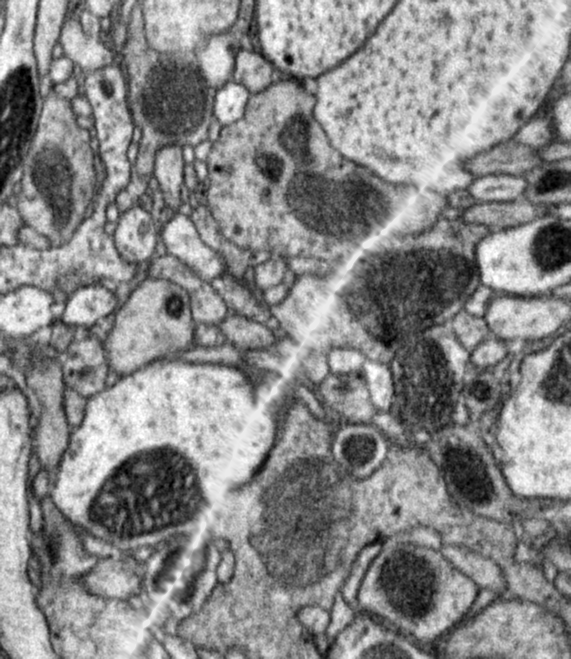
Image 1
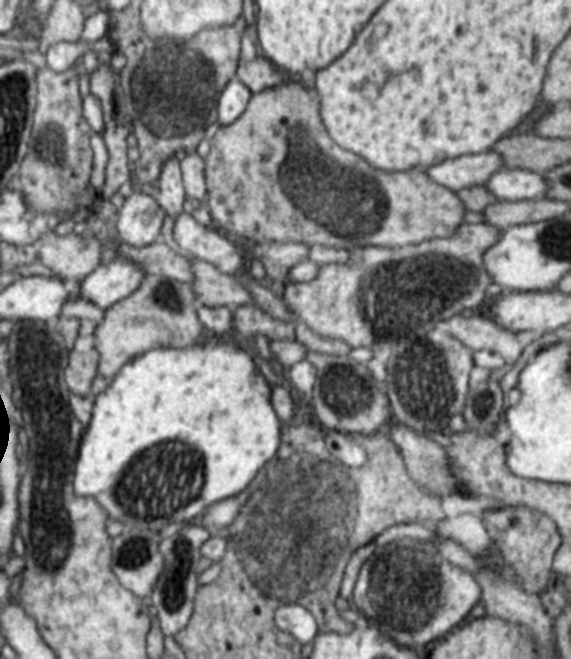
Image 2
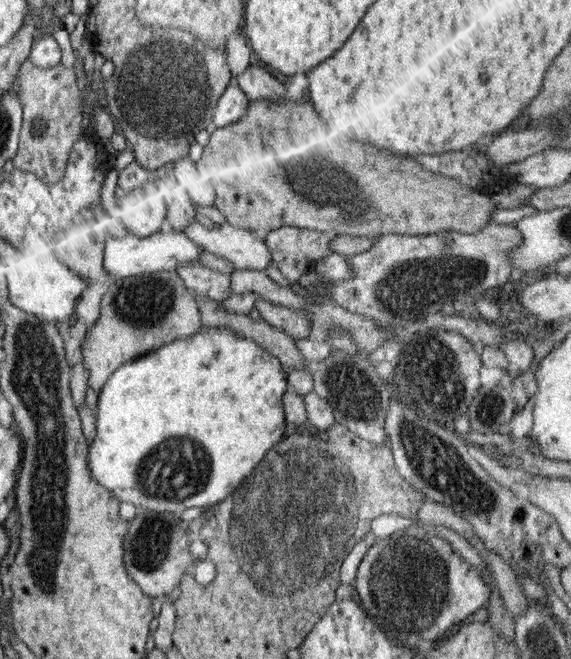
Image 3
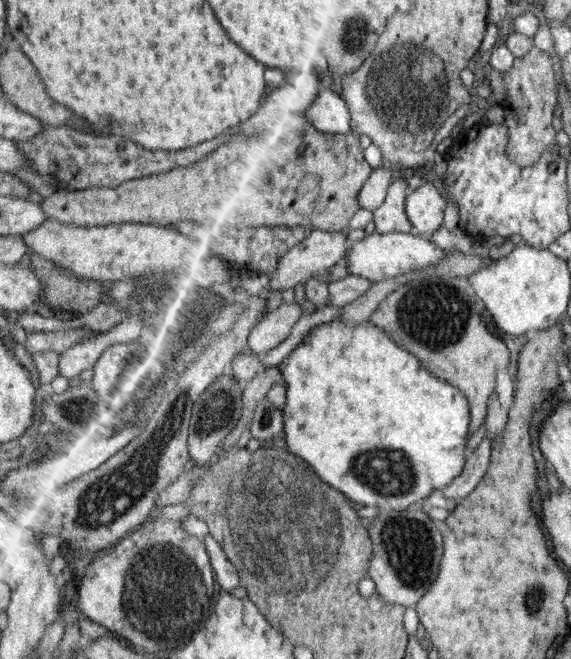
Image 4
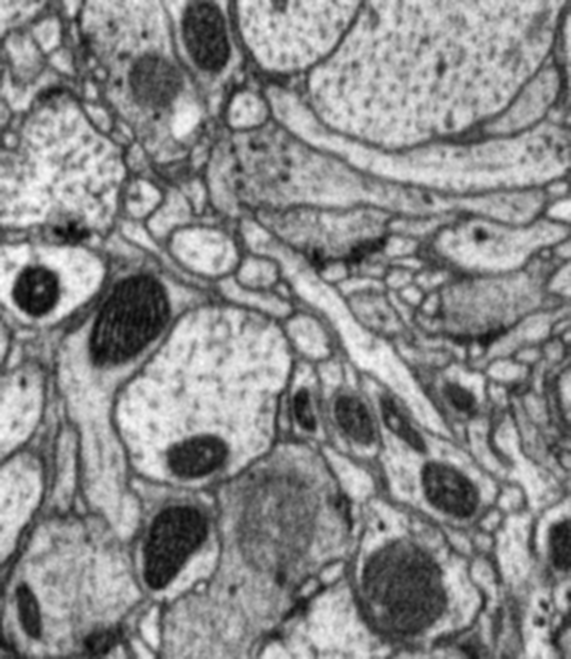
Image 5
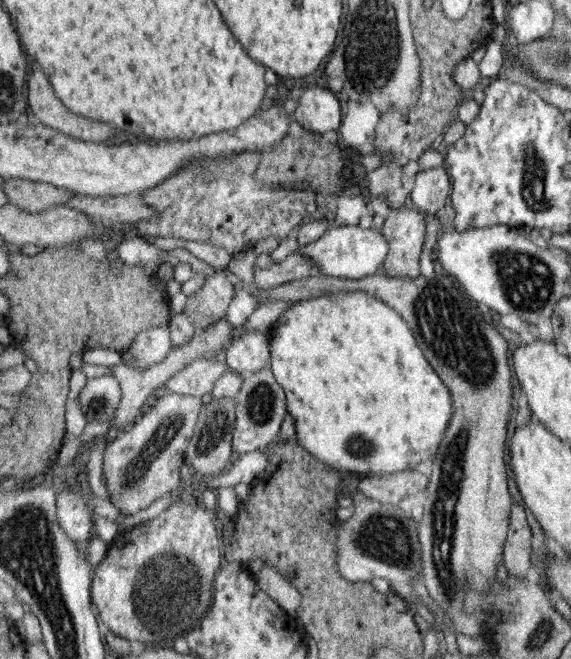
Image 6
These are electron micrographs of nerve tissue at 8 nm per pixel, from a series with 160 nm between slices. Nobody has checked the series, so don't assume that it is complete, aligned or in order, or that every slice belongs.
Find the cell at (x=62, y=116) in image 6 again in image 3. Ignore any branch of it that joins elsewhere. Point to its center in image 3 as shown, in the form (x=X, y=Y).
(x=568, y=78)

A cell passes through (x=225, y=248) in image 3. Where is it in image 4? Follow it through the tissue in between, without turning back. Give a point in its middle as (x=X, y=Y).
(x=320, y=250)

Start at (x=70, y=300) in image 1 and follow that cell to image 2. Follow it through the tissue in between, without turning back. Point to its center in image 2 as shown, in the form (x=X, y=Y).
(x=110, y=284)

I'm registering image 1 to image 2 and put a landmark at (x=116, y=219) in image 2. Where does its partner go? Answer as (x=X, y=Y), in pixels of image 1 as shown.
(x=112, y=224)

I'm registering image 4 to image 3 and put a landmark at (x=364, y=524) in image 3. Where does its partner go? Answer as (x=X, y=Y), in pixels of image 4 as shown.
(x=207, y=531)

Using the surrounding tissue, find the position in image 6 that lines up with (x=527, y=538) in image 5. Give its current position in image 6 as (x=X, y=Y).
(x=43, y=538)

